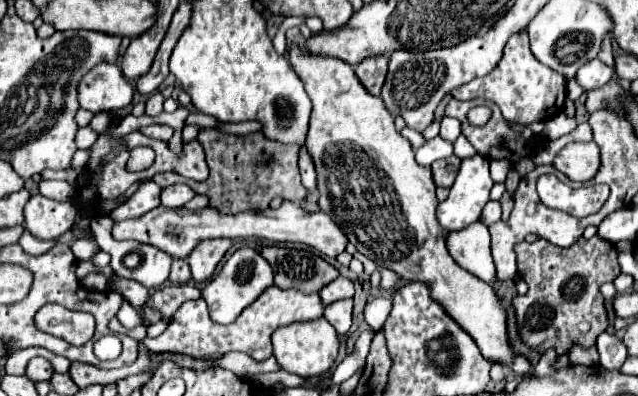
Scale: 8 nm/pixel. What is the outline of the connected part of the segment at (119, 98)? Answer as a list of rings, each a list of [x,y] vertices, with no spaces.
[[[113,63],[95,65],[79,83],[79,103],[93,113],[123,109],[131,99],[133,87]]]

